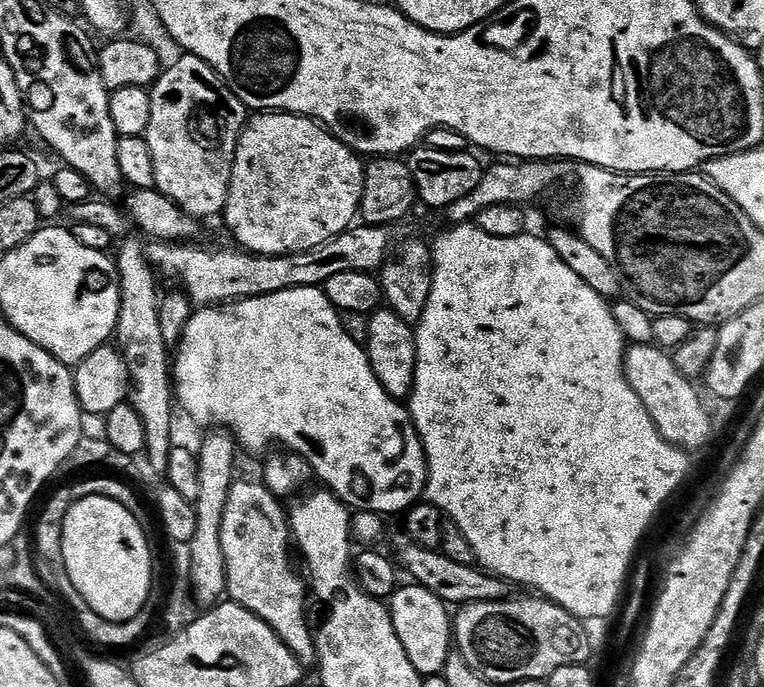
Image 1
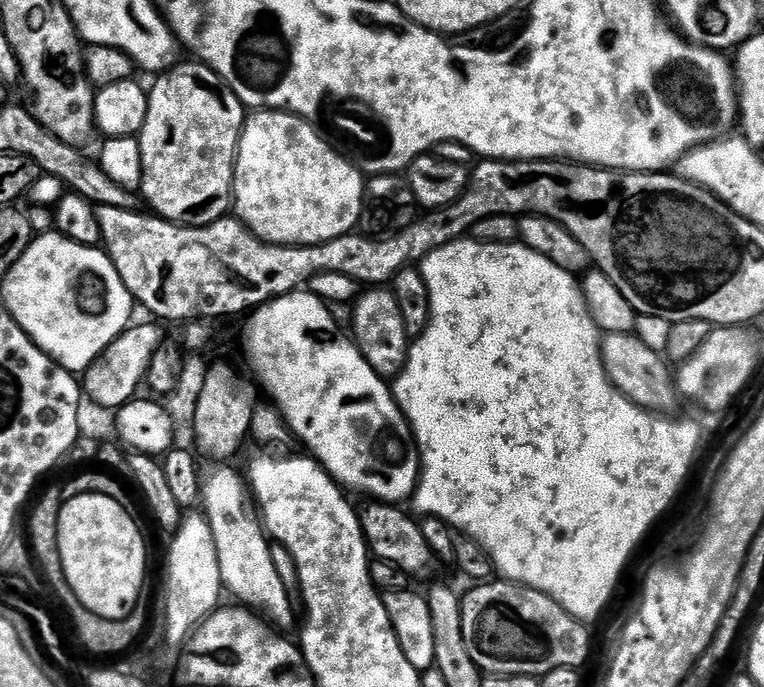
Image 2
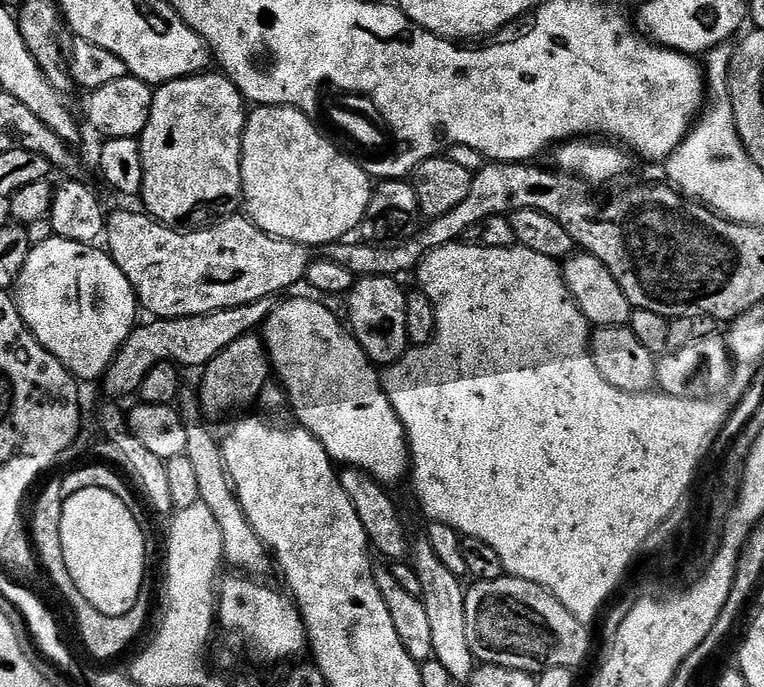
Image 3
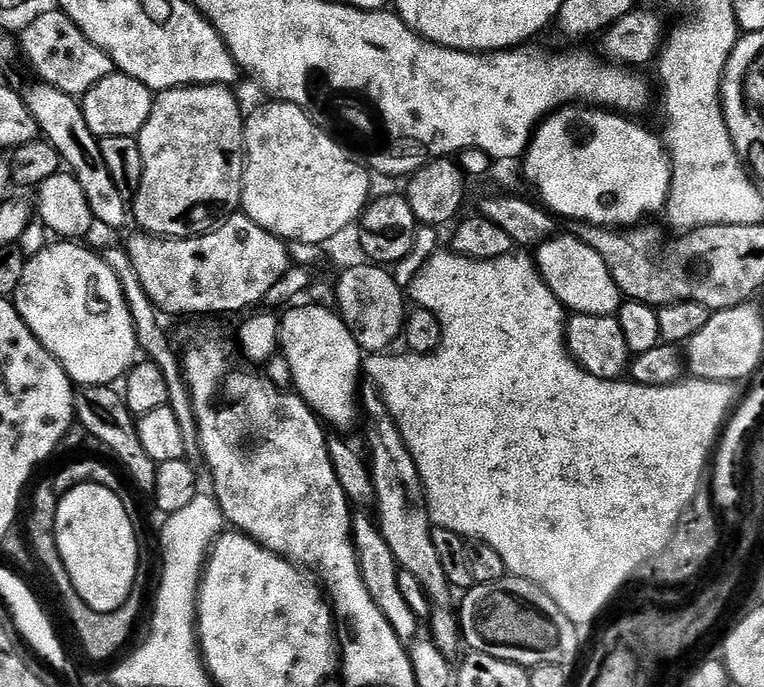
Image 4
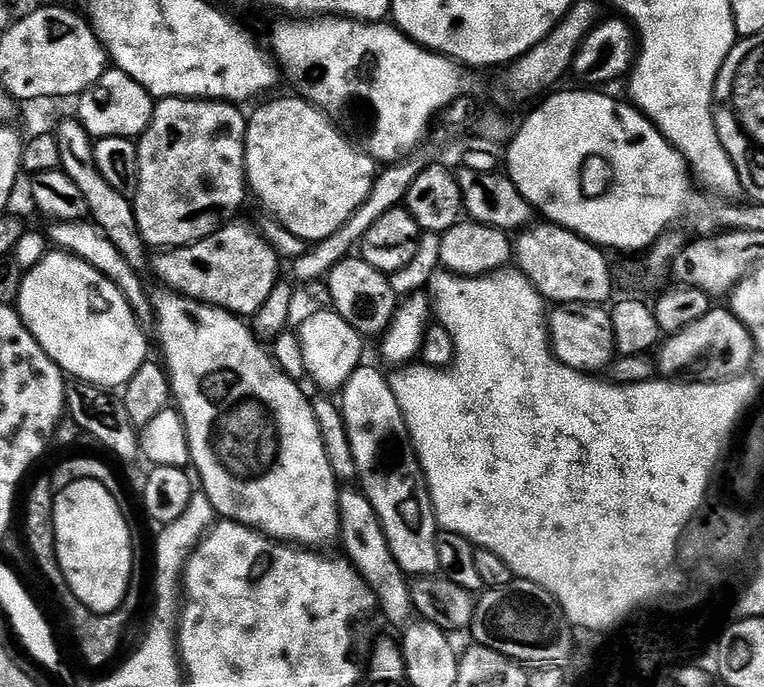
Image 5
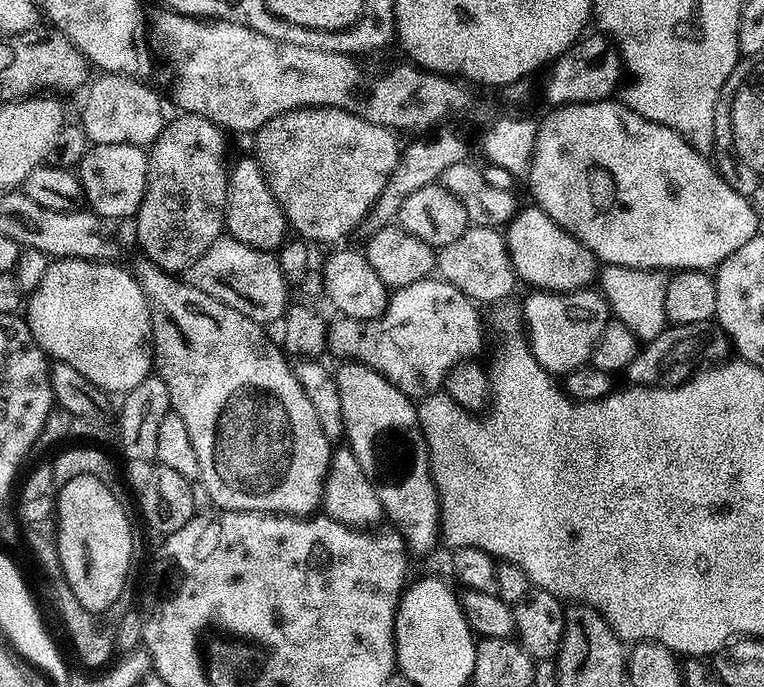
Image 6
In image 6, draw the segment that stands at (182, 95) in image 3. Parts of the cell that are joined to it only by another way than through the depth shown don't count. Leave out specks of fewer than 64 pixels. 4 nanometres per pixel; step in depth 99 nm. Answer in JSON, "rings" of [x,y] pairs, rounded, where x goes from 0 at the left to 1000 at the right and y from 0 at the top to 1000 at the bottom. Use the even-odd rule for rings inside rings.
{"rings":[[[241,166],[241,170],[232,178],[230,182],[216,185],[213,195],[209,198],[209,205],[200,210],[196,217],[196,231],[194,234],[194,281],[188,290],[188,298],[182,314],[175,322],[178,333],[178,349],[181,355],[188,360],[187,371],[192,377],[208,387],[213,396],[224,396],[226,399],[250,397],[251,389],[264,377],[266,373],[275,364],[275,358],[280,358],[280,352],[285,352],[295,342],[296,328],[293,325],[293,307],[298,298],[298,259],[301,255],[300,240],[293,240],[293,226],[298,221],[298,210],[293,205],[295,194],[279,176],[255,166]]]}

